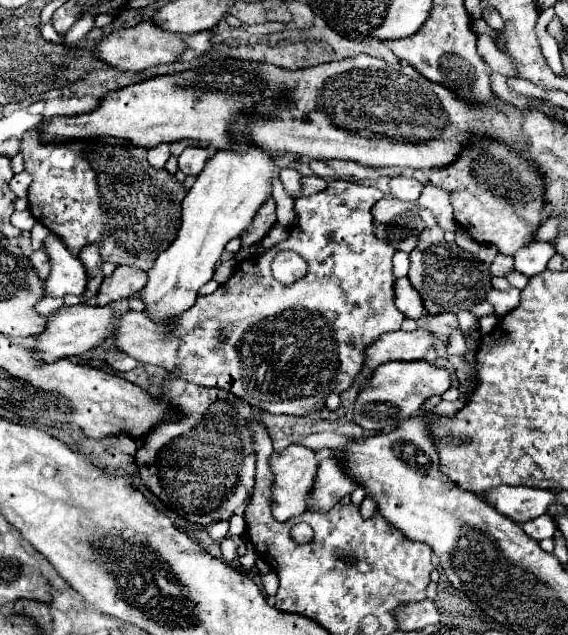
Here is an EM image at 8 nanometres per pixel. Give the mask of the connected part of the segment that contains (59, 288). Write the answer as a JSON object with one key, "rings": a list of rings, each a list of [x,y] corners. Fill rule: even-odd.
{"rings":[[[49,234],[45,238],[45,252],[51,262],[51,272],[45,280],[45,296],[67,296],[77,294],[81,296],[87,286],[87,272],[81,260],[67,252],[61,238]]]}

